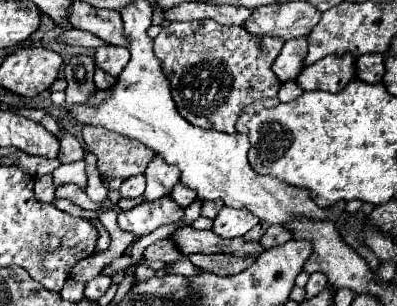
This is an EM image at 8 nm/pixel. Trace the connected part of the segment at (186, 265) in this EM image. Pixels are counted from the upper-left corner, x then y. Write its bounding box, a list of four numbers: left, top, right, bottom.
[166,255,197,277]

